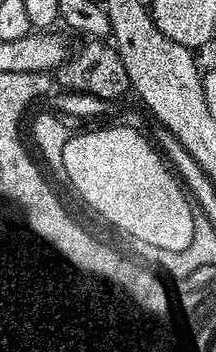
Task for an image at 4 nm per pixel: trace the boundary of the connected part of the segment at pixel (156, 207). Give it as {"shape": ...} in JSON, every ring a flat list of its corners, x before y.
{"shape":[[109,125,103,135,71,139,63,160,69,164,73,188,102,222,108,223,116,232,134,242,154,241,157,246,171,249,171,241,181,239,181,231,189,231,189,214,193,209,187,211,182,207,182,190,176,180,169,181,170,166,163,163,160,156,157,157,153,157,151,150,145,149,143,142,137,141,135,134,129,133,127,126]]}

